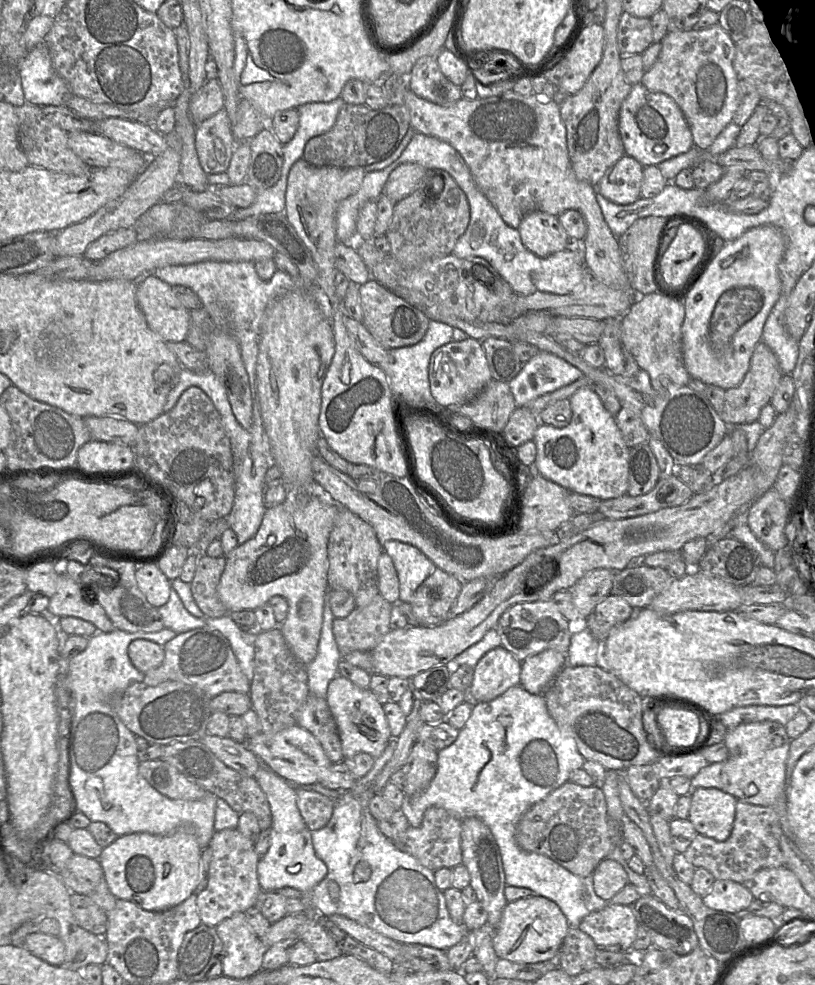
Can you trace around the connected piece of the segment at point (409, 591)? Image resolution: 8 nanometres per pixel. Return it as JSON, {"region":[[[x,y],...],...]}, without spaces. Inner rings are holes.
{"region":[[[389,540],[383,552],[392,559],[399,580],[399,599],[410,603],[416,589],[437,567],[418,548],[398,540]]]}

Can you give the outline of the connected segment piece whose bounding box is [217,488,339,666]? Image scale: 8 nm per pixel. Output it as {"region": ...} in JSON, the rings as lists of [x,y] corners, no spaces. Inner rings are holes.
{"region":[[[287,488],[285,501],[275,507],[267,508],[265,510],[261,525],[254,537],[246,541],[244,544],[238,545],[234,550],[232,550],[226,557],[226,566],[221,575],[220,582],[217,587],[217,594],[226,607],[229,613],[238,612],[241,610],[256,610],[257,608],[268,603],[270,598],[275,595],[279,595],[286,599],[288,603],[288,612],[286,619],[279,624],[279,628],[283,634],[283,637],[290,648],[294,656],[304,665],[307,666],[317,655],[318,643],[320,639],[321,626],[323,620],[323,605],[324,597],[328,591],[327,585],[327,571],[328,571],[328,557],[327,548],[330,533],[333,529],[335,518],[339,511],[339,505],[336,504],[333,499],[326,493],[325,495],[311,495],[303,488]]]}

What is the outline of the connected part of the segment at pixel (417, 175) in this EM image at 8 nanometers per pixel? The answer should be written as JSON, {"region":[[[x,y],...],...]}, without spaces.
{"region":[[[404,163],[389,175],[383,190],[394,203],[410,195],[425,176],[427,169],[417,163]]]}

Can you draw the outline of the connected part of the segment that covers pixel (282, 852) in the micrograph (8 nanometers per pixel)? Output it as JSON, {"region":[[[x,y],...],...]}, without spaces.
{"region":[[[261,764],[254,775],[264,791],[271,809],[272,824],[270,846],[257,865],[258,881],[262,891],[276,892],[280,888],[291,887],[307,898],[312,910],[309,895],[315,886],[327,875],[326,864],[316,855],[311,839],[311,831],[306,826],[297,807],[296,786],[289,783],[274,771]]]}

